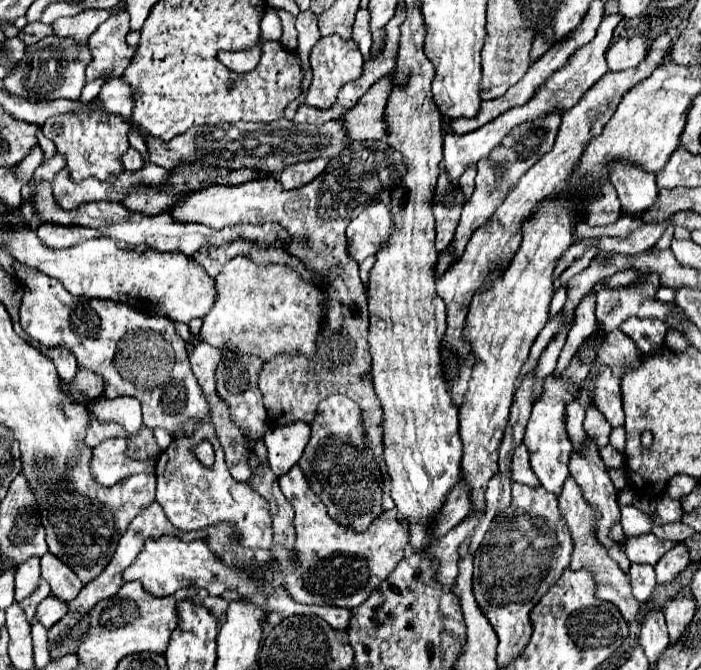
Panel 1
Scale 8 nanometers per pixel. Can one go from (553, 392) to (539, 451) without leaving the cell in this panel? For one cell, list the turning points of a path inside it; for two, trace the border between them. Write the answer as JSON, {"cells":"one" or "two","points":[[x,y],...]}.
{"cells":"one","points":[[542,447]]}

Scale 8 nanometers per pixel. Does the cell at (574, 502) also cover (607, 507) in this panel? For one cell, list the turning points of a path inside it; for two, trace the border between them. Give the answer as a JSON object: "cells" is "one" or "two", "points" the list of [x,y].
{"cells":"two","points":[[572,475],[585,493],[586,501],[591,503],[595,510],[597,510],[597,534]]}

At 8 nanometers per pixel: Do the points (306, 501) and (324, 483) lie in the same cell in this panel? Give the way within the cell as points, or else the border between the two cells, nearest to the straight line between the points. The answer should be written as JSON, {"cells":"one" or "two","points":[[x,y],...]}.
{"cells":"two","points":[[297,464],[306,476],[310,489],[327,507],[328,515],[336,523],[339,523],[339,526],[344,526],[354,531]]}

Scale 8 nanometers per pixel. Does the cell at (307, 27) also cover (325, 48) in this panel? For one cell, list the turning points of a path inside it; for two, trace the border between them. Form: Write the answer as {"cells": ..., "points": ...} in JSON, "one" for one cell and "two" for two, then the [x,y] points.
{"cells":"two","points":[[303,104],[311,85],[312,70],[309,60],[310,51],[311,48],[314,47],[314,45],[321,39],[321,36]]}

